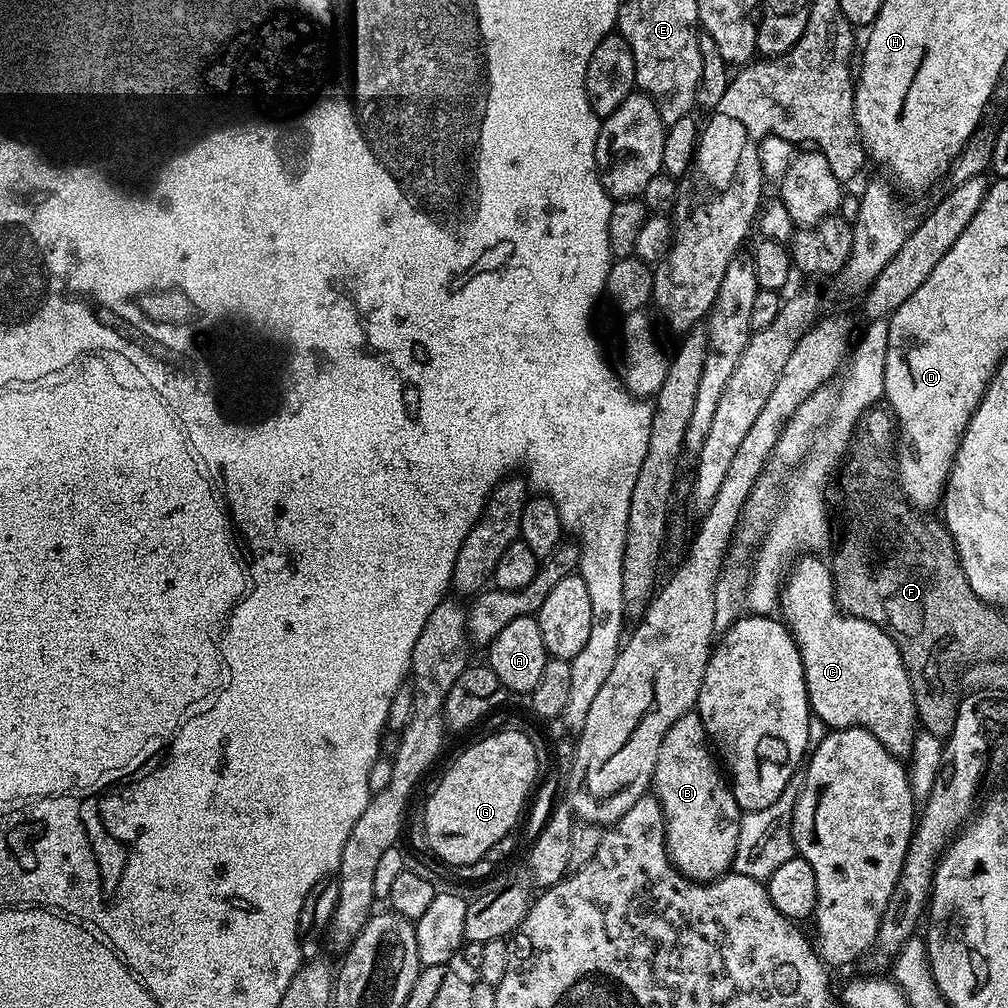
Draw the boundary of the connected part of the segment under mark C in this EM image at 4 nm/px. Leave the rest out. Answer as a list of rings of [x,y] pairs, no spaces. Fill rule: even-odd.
[[[819,555],[801,556],[804,557],[789,572],[787,569],[783,577],[782,587],[778,592],[778,612],[783,623],[788,625],[788,631],[792,633],[800,651],[811,715],[819,720],[821,725],[832,730],[864,728],[874,734],[874,738],[878,738],[878,742],[882,742],[882,746],[886,746],[886,750],[893,756],[907,757],[912,749],[918,721],[910,678],[898,654],[898,646],[877,624],[857,616],[849,616],[842,611],[836,603],[836,585],[832,579],[831,567],[816,557]]]

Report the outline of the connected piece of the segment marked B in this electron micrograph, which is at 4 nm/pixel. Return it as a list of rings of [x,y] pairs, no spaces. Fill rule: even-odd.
[[[693,710],[682,714],[682,718],[666,730],[666,738],[662,738],[652,788],[664,811],[668,857],[689,880],[707,882],[732,868],[742,813],[729,781],[722,772],[720,777],[719,771],[700,713]]]

